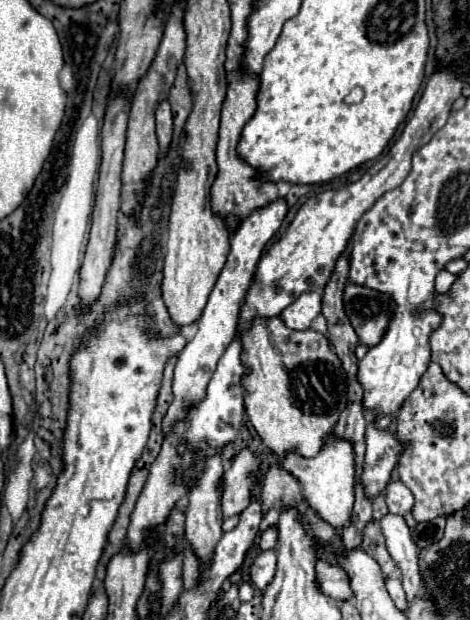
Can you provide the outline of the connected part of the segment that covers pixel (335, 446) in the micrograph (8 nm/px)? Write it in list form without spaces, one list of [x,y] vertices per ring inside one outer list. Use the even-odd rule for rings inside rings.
[[[332,435],[316,457],[306,459],[296,453],[288,453],[282,461],[282,467],[300,479],[302,493],[304,493],[308,505],[324,521],[328,521],[332,527],[336,527],[338,533],[342,533],[342,527],[346,527],[350,523],[350,513],[352,513],[352,505],[354,505],[354,451],[352,451],[352,443],[344,441],[344,439],[336,439]]]

